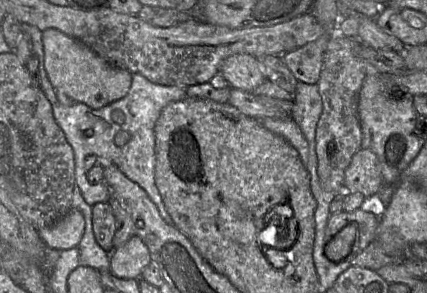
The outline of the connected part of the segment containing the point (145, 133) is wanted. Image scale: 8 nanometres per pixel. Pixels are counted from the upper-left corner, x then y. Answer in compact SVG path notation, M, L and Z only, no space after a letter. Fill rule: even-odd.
M21 23L21 29L31 37L33 51L38 57L39 86L52 105L54 119L73 148L76 184L79 186L85 201L91 206L99 202L108 202L112 193L106 181L91 184L88 180L85 158L88 155L95 155L103 163L116 165L131 181L138 184L157 206L163 220L169 225L174 225L173 219L166 210L155 182L156 155L154 127L164 107L169 103L188 97L186 88L153 83L141 74L132 74L132 84L127 95L102 108L93 109L78 102L74 102L70 106L63 105L58 101L57 94L45 69L42 31L35 26L25 23ZM115 110L124 113L125 120L122 124L118 124L113 120L112 113Z

